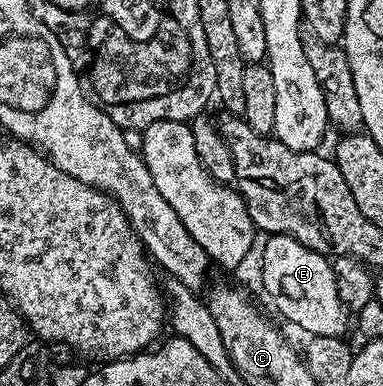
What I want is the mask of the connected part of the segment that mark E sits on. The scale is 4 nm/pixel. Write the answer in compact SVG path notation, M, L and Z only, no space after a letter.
M270 234L261 250L261 282L273 306L293 326L306 330L306 335L341 338L347 311L335 288L333 263L324 254L315 252L286 234Z

